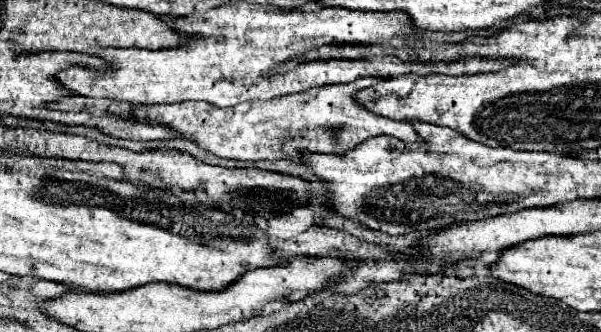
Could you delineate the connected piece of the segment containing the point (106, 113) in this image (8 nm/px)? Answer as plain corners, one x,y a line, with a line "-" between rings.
67,96
65,100
57,100
47,104
49,110
67,110
67,112
87,112
93,116
95,128
103,134
115,138
129,140
157,140
171,138
173,134
161,125
149,125
135,120
129,112
133,104
127,102
111,102
111,100
95,100
83,96

